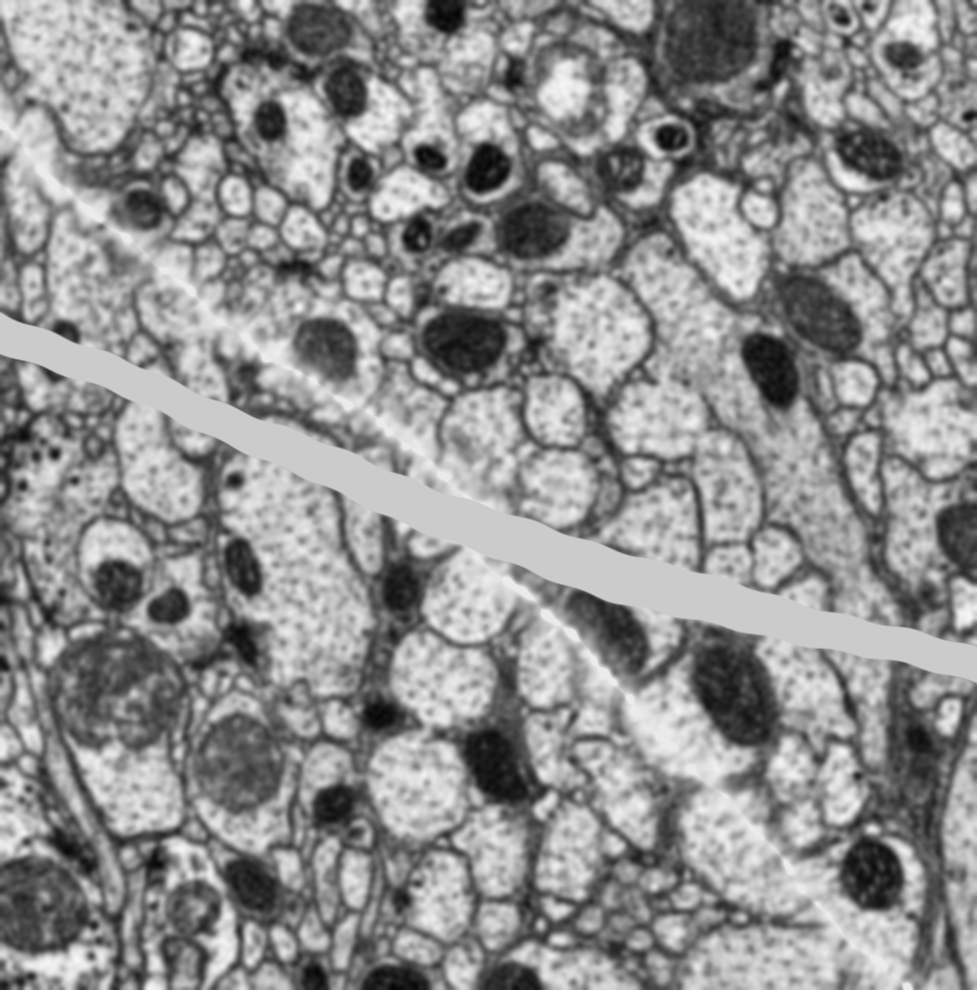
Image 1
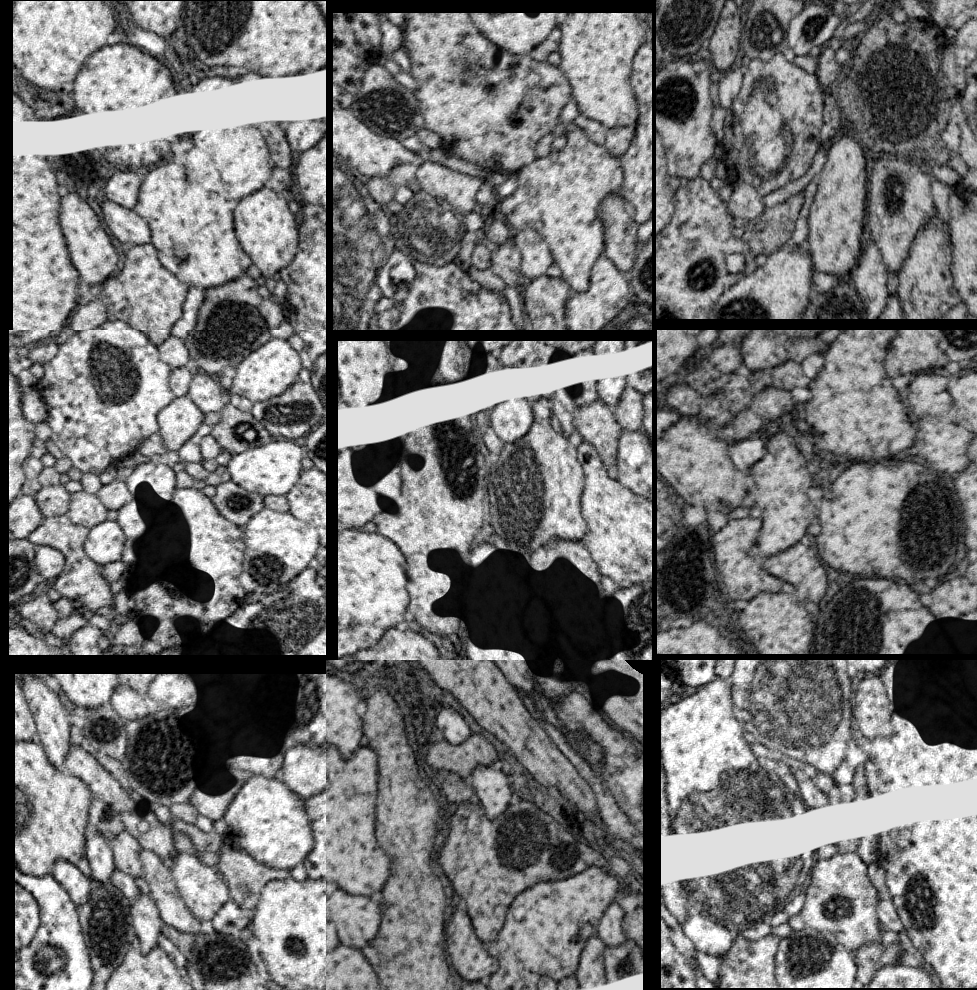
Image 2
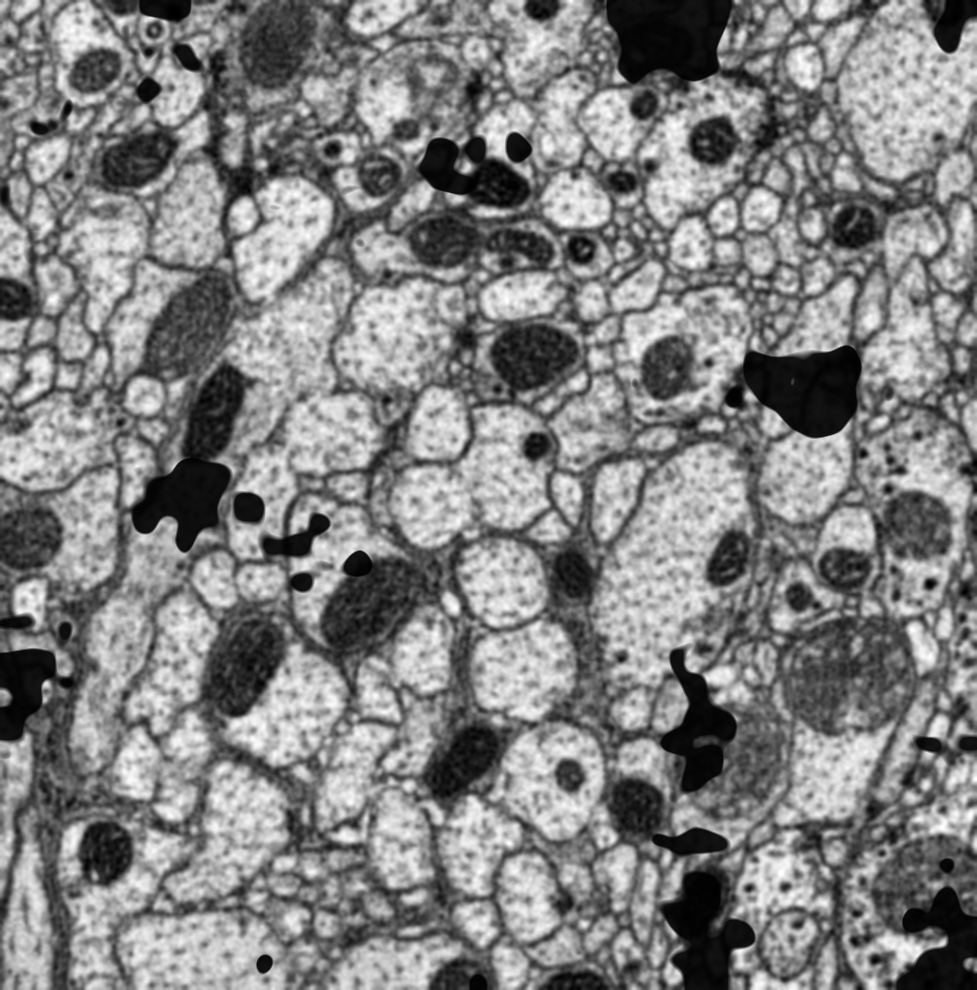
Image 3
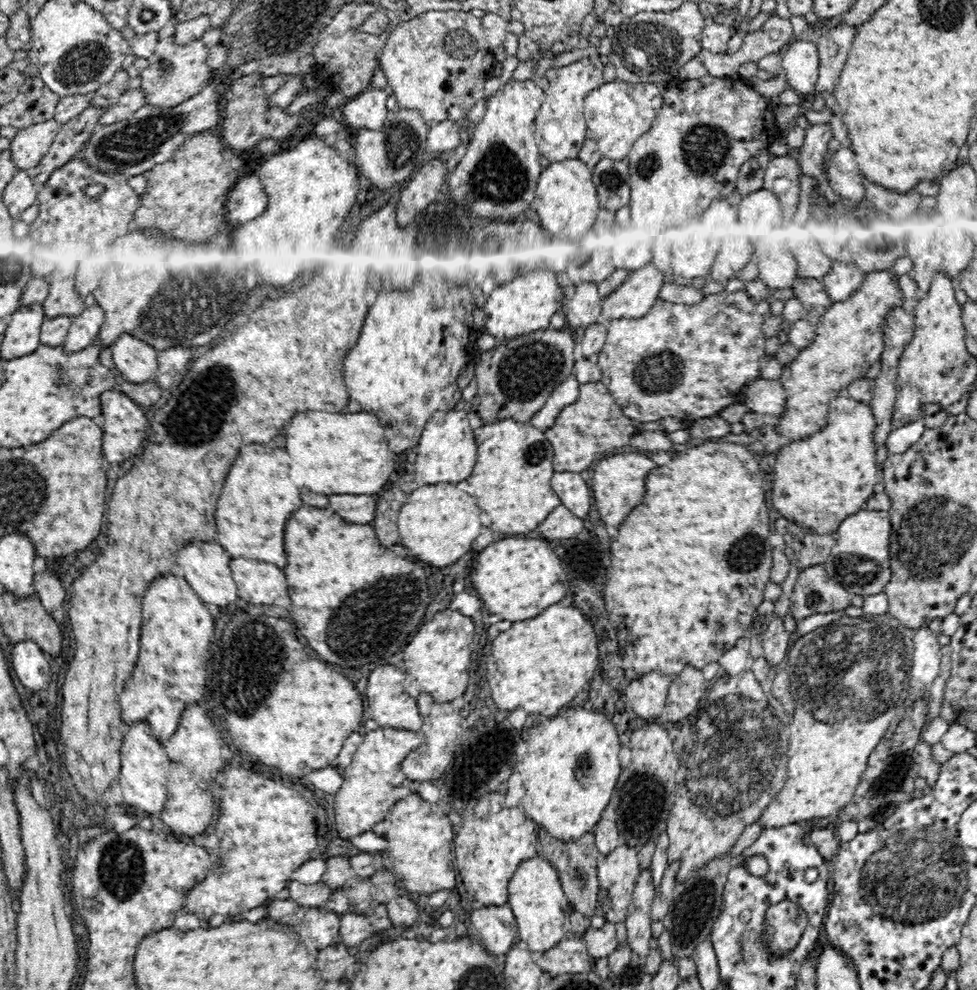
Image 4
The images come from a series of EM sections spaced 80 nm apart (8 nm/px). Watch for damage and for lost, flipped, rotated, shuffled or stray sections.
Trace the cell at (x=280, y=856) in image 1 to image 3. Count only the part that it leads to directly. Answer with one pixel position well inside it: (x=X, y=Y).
(x=673, y=879)

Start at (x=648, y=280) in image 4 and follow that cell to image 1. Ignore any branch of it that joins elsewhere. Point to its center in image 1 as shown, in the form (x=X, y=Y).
(x=363, y=281)

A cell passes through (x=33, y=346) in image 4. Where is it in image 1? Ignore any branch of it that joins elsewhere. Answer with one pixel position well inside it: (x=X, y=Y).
(x=961, y=357)

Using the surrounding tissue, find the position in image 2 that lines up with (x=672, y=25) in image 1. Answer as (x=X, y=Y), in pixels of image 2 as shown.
(x=868, y=119)

